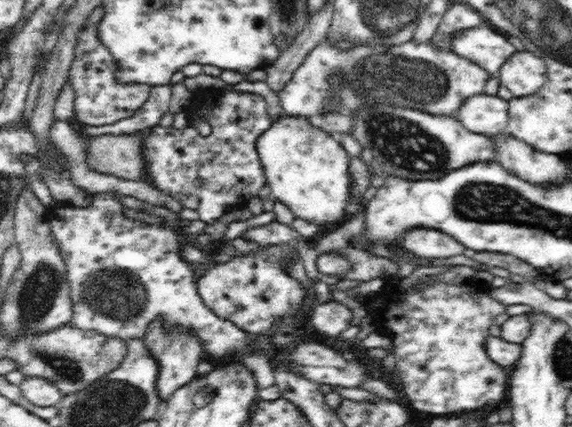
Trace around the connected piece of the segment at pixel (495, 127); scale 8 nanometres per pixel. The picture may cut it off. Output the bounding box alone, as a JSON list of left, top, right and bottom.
[453,93,509,136]

